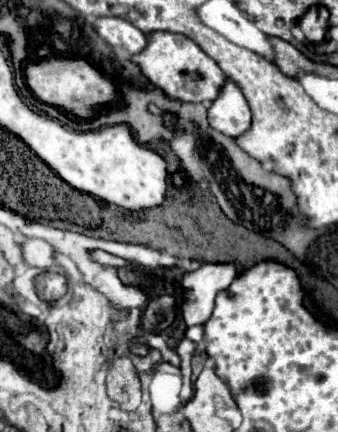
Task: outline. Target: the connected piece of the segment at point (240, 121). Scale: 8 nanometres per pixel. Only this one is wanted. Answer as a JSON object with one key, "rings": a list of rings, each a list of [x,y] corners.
{"rings":[[[226,81],[226,87],[222,89],[220,97],[208,109],[208,123],[216,131],[232,139],[244,135],[250,129],[252,125],[250,107],[244,101],[244,95],[240,93],[238,85],[234,85],[232,81]]]}

